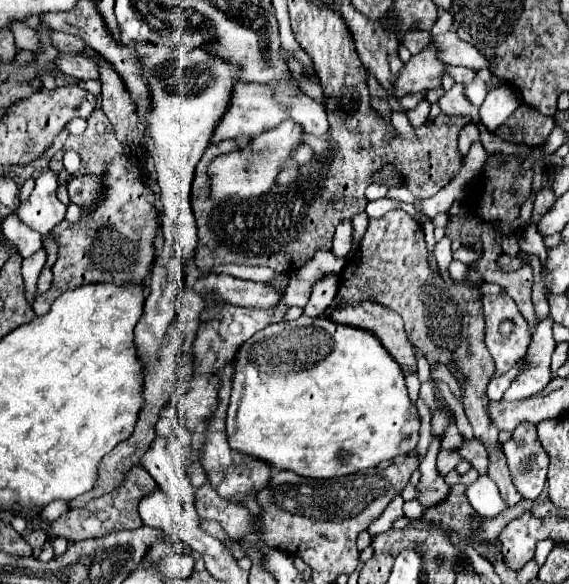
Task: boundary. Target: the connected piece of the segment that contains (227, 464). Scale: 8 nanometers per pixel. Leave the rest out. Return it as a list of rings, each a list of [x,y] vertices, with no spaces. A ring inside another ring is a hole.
[[[232,363],[222,371],[222,381],[220,381],[220,393],[218,393],[218,409],[210,417],[210,427],[206,431],[206,445],[204,445],[204,457],[202,465],[206,467],[208,481],[212,487],[224,497],[224,499],[236,499],[240,503],[246,503],[254,515],[258,515],[258,505],[254,503],[254,495],[268,483],[270,479],[270,467],[266,463],[258,463],[258,459],[246,459],[244,455],[234,455],[226,443],[226,409],[228,409],[228,397],[230,397],[230,385],[232,385]]]

